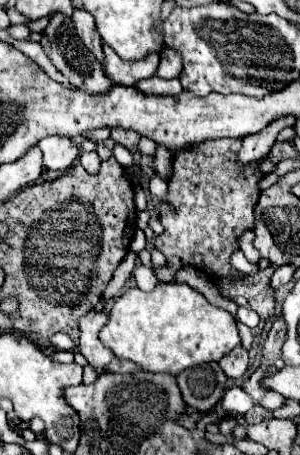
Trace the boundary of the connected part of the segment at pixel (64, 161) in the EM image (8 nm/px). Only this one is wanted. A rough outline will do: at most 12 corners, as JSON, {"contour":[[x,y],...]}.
{"contour":[[46,136],[44,170],[66,170],[80,156],[76,142]]}

